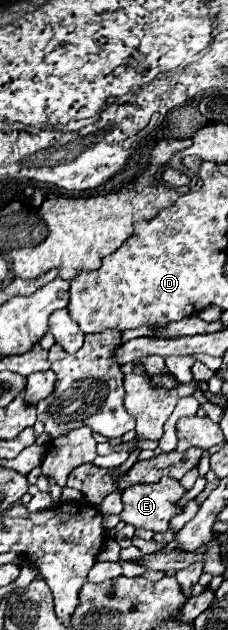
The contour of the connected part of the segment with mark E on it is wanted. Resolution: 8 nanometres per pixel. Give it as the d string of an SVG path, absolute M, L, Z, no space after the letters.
M162 478L156 484L130 486L122 492L124 510L120 512L120 520L136 528L164 532L168 530L170 518L180 512L176 500L182 498L184 492L186 490L174 478Z

